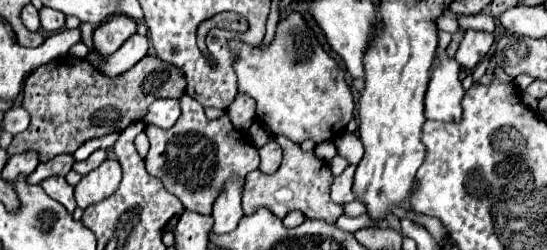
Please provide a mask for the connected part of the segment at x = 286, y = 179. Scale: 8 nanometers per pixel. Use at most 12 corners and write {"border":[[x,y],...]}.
{"border":[[278,135],[282,166],[246,176],[242,210],[300,210],[334,224],[332,174],[314,152]]}

